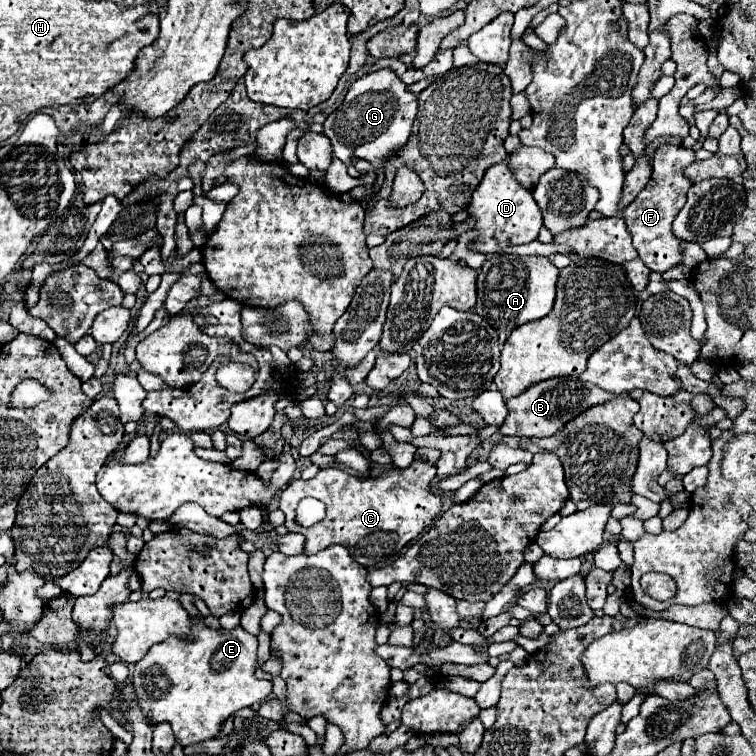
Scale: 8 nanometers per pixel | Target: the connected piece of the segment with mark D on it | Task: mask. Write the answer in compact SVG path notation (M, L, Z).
M501 161L487 169L483 181L473 191L473 199L469 205L469 215L477 217L475 229L479 235L475 237L471 249L479 253L499 253L507 245L531 243L537 239L539 229L543 225L541 209L533 199L533 191L525 189L517 179L509 161Z

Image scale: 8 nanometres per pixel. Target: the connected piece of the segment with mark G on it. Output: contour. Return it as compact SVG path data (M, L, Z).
M379 69L353 81L343 103L325 119L323 133L331 139L333 155L343 163L349 163L351 157L361 157L381 167L385 157L407 143L415 113L417 95L409 91L393 69Z

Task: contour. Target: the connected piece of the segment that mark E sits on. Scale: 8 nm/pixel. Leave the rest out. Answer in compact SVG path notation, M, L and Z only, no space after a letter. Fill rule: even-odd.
M189 615L189 619L191 619L193 639L179 639L179 637L175 637L175 635L167 637L165 641L153 645L153 647L147 651L147 655L145 655L141 661L135 663L135 671L133 671L133 685L135 685L137 697L139 697L139 705L141 705L141 709L145 711L145 717L147 717L153 725L155 725L155 723L161 723L161 721L171 723L173 733L175 733L175 739L177 739L183 747L185 747L185 745L191 745L191 743L199 743L199 741L211 739L211 737L217 737L221 723L223 723L229 715L233 715L235 711L239 711L239 709L243 709L243 707L251 707L253 703L265 701L267 695L269 695L271 689L273 689L273 683L271 683L271 681L267 681L267 679L257 679L257 675L255 675L255 671L257 671L257 637L255 637L255 635L251 635L249 631L245 631L241 625L233 627L233 629L223 629L223 627L213 629L213 627L207 627L201 617Z

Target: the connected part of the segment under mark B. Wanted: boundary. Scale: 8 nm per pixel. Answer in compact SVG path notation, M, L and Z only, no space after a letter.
M553 377L527 387L521 395L515 395L505 401L509 415L505 423L499 427L503 435L519 435L519 437L549 437L559 431L569 419L579 415L591 405L605 403L613 395L593 387L593 383L585 383L579 377Z

